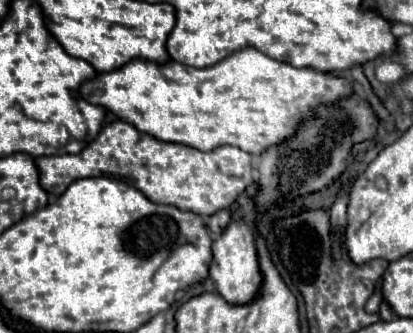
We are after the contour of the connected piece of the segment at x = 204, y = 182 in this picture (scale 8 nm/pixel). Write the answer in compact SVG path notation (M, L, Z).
M122 120L106 124L80 154L40 156L34 164L38 166L40 186L48 192L50 200L62 196L66 186L78 178L112 174L124 182L132 180L132 186L138 182L138 190L150 198L150 202L170 204L198 216L212 216L214 212L228 208L238 194L254 182L252 156L236 146L218 146L210 152L200 152L184 144L160 142Z

